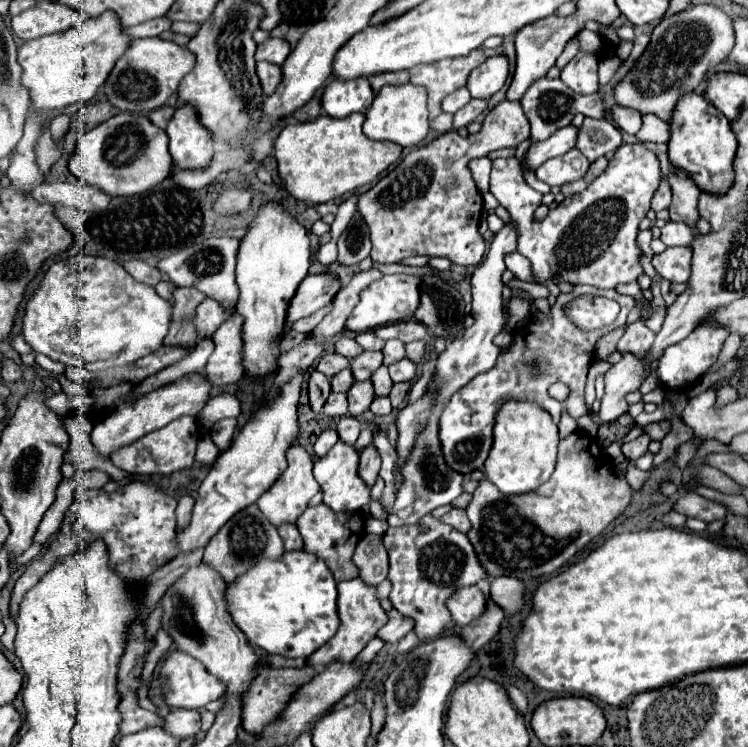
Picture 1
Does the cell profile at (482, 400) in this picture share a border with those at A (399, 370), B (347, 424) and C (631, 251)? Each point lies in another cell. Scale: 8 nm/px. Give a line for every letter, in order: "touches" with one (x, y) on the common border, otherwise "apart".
A: apart
B: apart
C: touches (594, 286)

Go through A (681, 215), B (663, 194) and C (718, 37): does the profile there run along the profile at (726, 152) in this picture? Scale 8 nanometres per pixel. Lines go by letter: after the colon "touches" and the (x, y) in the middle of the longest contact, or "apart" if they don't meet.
A: touches (691, 179)
B: apart
C: touches (679, 98)

